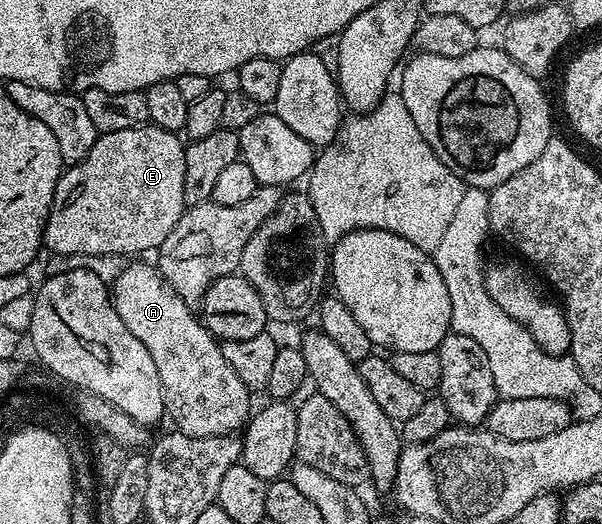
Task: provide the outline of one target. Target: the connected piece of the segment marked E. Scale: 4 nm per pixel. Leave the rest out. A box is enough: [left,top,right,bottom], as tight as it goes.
[43,125,185,257]

